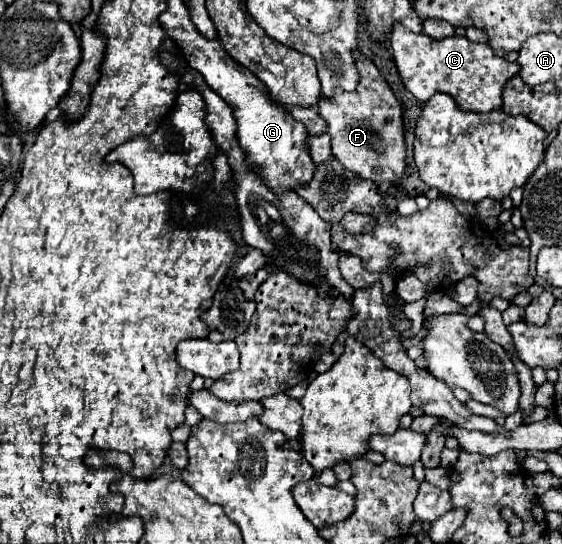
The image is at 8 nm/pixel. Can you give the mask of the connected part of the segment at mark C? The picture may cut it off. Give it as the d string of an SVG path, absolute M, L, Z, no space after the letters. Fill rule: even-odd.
M399 23L393 27L391 47L393 47L393 61L395 61L397 69L399 69L399 77L401 77L403 85L421 103L429 101L435 93L447 93L447 95L451 95L455 99L455 103L463 111L473 111L473 113L497 111L497 109L501 109L501 101L503 101L501 99L501 93L503 93L503 87L507 85L509 79L513 79L519 73L519 63L509 63L503 57L497 57L483 43L473 43L467 37L457 37L457 35L435 41L435 39L427 37L425 33L413 33L411 29L407 29L407 27L399 25Z

